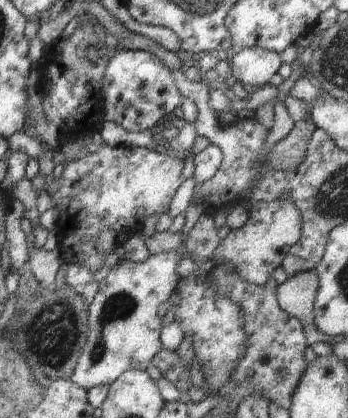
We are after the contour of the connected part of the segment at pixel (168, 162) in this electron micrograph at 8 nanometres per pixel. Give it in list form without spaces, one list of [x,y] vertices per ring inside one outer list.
[[[102,143],[98,152],[88,154],[81,159],[68,162],[58,179],[52,180],[52,167],[50,154],[41,152],[38,156],[39,174],[44,176],[46,195],[55,202],[52,207],[58,211],[56,222],[56,234],[60,237],[59,251],[62,254],[61,259],[66,264],[76,264],[84,266],[91,273],[95,274],[104,266],[106,256],[102,256],[96,250],[98,235],[106,229],[114,230],[116,233],[116,245],[119,251],[122,246],[133,236],[138,235],[143,230],[143,222],[152,214],[162,215],[169,208],[170,201],[174,196],[178,186],[182,184],[182,168],[185,160],[166,154],[160,149],[149,149],[138,146],[119,145],[112,147],[110,144]]]

